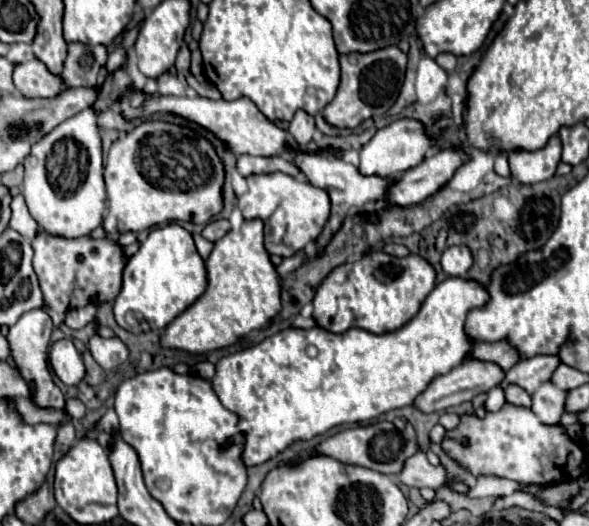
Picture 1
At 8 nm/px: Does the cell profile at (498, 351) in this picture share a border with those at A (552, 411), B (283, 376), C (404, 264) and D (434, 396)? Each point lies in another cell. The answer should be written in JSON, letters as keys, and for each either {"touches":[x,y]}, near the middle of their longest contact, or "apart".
{"A":"apart","B":{"touches":[470,350]},"C":"apart","D":{"touches":[489,360]}}

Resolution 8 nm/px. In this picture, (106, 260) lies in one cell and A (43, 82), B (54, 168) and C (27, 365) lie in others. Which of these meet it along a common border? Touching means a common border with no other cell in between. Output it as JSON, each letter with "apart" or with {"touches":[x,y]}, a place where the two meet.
{"A":"apart","B":{"touches":[62,235]},"C":{"touches":[49,316]}}

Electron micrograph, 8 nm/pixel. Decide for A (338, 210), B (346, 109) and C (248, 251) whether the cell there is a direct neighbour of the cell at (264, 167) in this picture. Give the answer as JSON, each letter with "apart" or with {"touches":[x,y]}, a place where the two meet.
{"A":{"touches":[298,167]},"B":"apart","C":"apart"}

